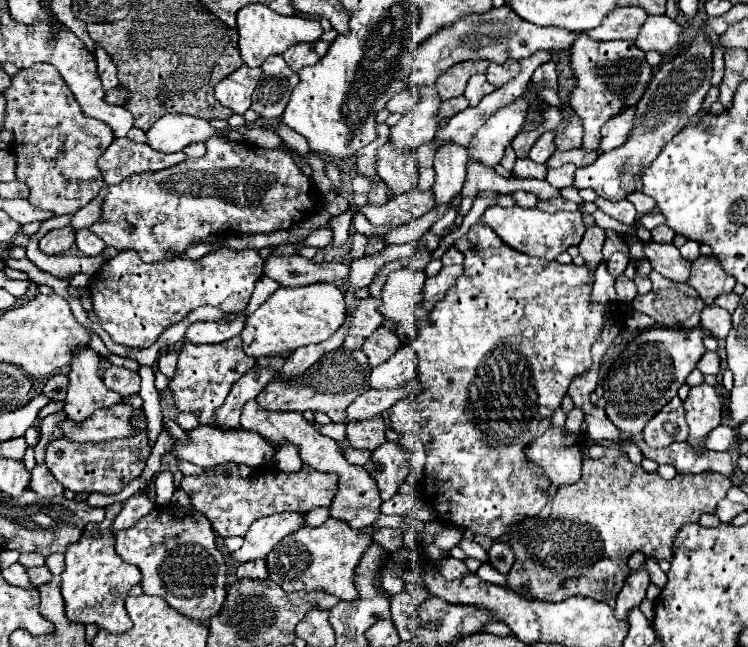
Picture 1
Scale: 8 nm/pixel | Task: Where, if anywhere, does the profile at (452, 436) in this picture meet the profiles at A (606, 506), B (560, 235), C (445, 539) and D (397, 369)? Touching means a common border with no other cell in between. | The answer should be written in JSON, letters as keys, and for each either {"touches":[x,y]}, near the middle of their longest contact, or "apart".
{"A":{"touches":[520,522]},"B":{"touches":[513,247]},"C":{"touches":[455,527]},"D":{"touches":[416,357]}}

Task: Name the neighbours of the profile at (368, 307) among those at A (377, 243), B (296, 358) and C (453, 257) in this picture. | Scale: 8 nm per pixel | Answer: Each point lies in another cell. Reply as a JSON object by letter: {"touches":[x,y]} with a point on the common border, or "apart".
{"A":"apart","B":{"touches":[348,322]},"C":"apart"}

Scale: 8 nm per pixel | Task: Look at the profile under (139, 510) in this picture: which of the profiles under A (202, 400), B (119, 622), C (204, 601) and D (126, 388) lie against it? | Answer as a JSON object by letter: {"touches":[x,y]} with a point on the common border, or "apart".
{"A":"apart","B":{"touches":[115,517]},"C":{"touches":[136,523]},"D":"apart"}

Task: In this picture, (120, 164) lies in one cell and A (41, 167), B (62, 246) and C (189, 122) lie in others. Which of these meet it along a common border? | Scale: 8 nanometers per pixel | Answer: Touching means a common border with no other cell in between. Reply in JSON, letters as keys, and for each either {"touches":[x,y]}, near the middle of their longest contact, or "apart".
{"A":{"touches":[98,158]},"B":"apart","C":{"touches":[162,151]}}

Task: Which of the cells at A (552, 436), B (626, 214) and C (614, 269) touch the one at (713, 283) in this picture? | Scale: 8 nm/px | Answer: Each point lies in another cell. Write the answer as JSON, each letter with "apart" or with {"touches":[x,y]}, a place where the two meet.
{"A":"apart","B":"apart","C":"apart"}

